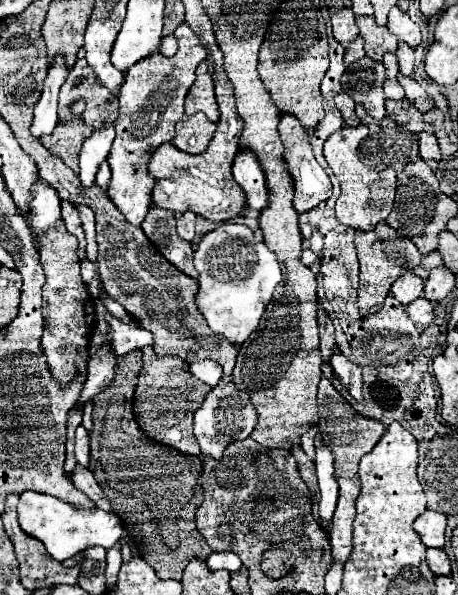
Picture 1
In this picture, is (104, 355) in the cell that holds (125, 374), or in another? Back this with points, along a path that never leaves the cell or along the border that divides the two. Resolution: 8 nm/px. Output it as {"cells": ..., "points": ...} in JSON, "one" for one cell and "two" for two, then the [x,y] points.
{"cells":"two","points":[[91,402],[96,395],[99,395],[99,392],[102,392],[113,381],[116,369],[116,357]]}

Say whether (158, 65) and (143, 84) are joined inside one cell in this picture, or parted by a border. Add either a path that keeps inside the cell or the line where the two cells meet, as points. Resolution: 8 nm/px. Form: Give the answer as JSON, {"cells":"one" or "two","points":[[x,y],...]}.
{"cells":"one","points":[[156,79]]}

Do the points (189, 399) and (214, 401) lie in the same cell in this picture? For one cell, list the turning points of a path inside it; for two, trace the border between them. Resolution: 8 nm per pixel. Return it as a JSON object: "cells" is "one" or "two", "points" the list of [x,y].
{"cells":"two","points":[[202,455],[198,440],[193,432],[194,415],[201,407],[205,396],[212,390],[212,387]]}

